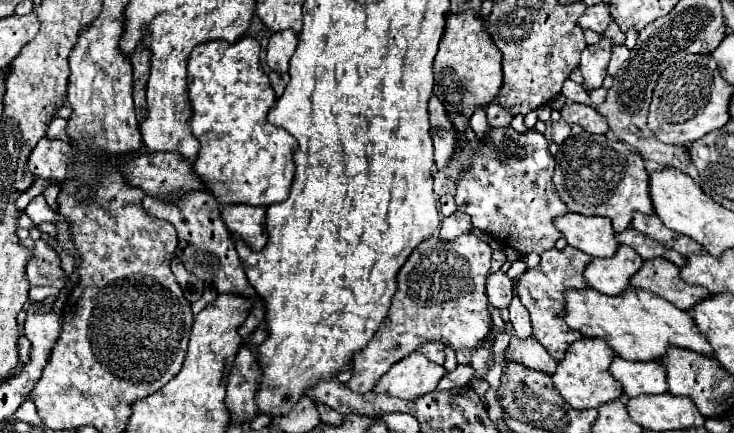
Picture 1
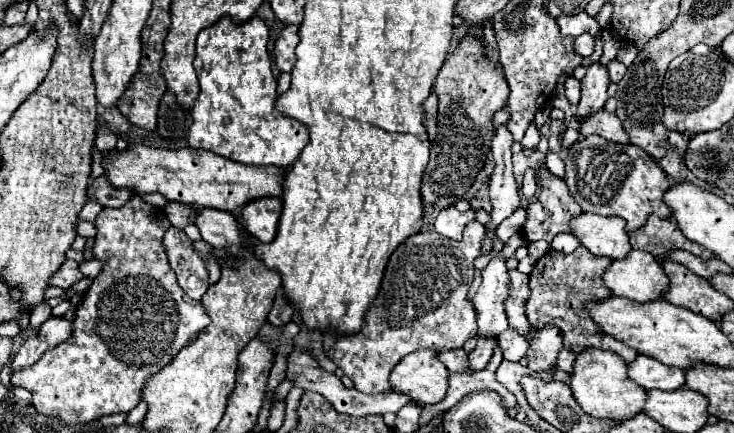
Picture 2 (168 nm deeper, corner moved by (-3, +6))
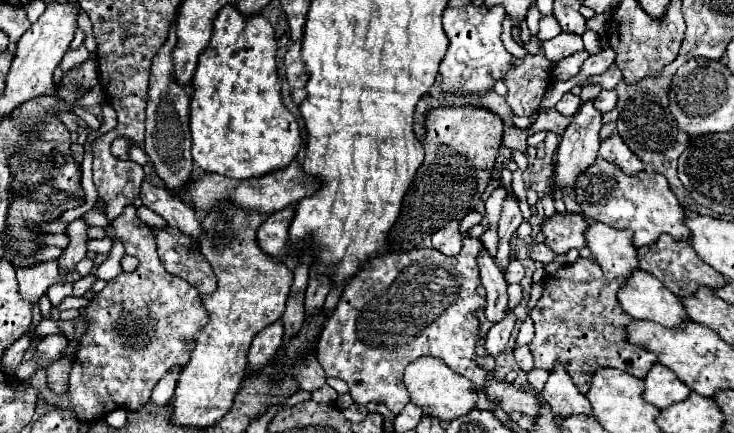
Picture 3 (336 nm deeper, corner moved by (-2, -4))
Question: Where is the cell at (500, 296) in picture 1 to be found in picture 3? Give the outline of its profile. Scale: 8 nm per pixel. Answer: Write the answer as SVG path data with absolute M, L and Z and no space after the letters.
M524 344L524 346L514 346L514 358L516 358L516 364L518 364L524 372L528 372L528 370L534 368L534 366L532 366L532 352L530 352L528 344Z

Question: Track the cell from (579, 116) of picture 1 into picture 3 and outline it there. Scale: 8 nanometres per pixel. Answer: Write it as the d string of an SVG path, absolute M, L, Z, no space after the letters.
M612 134L610 138L602 140L598 154L604 160L610 160L612 164L620 166L626 174L638 174L640 170L646 170L644 162L624 144L624 140L620 140L618 134Z

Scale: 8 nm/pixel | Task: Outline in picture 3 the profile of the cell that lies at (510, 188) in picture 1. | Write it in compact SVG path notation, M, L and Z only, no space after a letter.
M556 212L554 216L550 216L540 224L540 232L544 234L544 244L554 254L566 254L570 248L586 246L584 240L586 226L588 222L580 214Z

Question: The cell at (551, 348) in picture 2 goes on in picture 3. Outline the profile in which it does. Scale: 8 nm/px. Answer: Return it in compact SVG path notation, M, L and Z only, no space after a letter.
M556 364L552 368L550 378L542 390L544 400L550 404L552 412L556 416L570 416L570 414L592 414L592 408L584 394L574 386L568 372L562 368L562 364Z

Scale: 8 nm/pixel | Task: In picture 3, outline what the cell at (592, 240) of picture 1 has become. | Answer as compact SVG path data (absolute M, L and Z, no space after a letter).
M594 222L586 228L584 236L596 264L602 268L608 280L628 278L630 272L638 268L636 248L632 246L632 232Z

